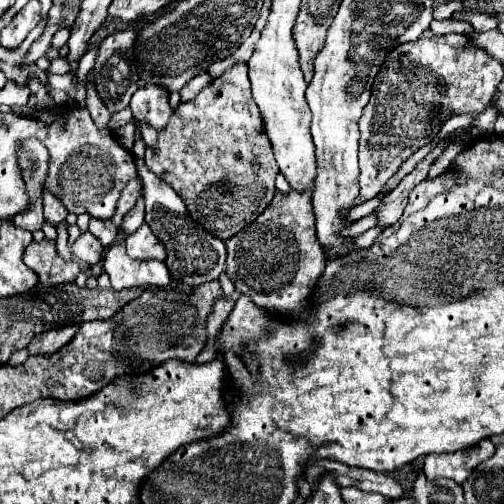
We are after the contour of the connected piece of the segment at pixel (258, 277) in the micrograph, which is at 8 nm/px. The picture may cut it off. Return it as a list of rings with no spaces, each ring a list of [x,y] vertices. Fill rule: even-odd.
[[[278,191],[270,207],[254,223],[226,241],[226,249],[228,277],[260,309],[272,315],[310,311],[308,299],[324,271],[326,255],[314,235],[314,211],[308,193]]]

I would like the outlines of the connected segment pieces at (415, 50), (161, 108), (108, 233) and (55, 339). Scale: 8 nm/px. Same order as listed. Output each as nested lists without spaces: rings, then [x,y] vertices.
[[[428,30],[429,34],[420,35],[416,41],[410,41],[410,43],[404,43],[404,45],[400,45],[400,47],[396,47],[388,57],[386,57],[386,61],[382,63],[382,69],[378,71],[378,75],[376,75],[376,79],[374,79],[374,85],[372,85],[372,97],[370,97],[370,101],[368,101],[368,105],[366,105],[366,111],[362,113],[362,119],[358,121],[358,127],[360,127],[360,175],[358,175],[358,185],[360,185],[360,195],[358,195],[358,199],[354,201],[354,203],[364,203],[364,201],[368,201],[368,199],[372,199],[372,197],[376,197],[378,195],[378,191],[384,187],[384,183],[400,169],[400,165],[412,155],[412,153],[416,153],[420,147],[424,147],[426,143],[430,143],[438,133],[440,133],[440,127],[442,127],[442,123],[446,121],[446,119],[450,119],[452,115],[462,115],[462,113],[482,113],[488,105],[490,105],[490,99],[492,99],[492,95],[496,93],[496,87],[498,87],[498,83],[502,81],[502,65],[496,61],[496,59],[492,59],[490,55],[486,55],[482,49],[478,49],[478,47],[474,47],[474,43],[470,41],[470,37],[466,37],[466,35],[452,33],[447,35],[433,35]]]
[[[146,85],[146,87],[138,89],[130,101],[134,119],[138,123],[148,121],[156,131],[162,131],[172,115],[168,97],[170,97],[170,91],[166,91],[166,87]]]
[[[92,217],[88,231],[94,237],[98,237],[104,247],[110,247],[116,241],[116,235],[118,235],[118,227],[114,227],[114,223],[110,219],[94,219]]]
[[[62,327],[58,331],[46,331],[30,341],[28,351],[30,355],[52,355],[58,349],[62,349],[66,343],[70,343],[70,339],[74,339],[76,333],[78,327]]]

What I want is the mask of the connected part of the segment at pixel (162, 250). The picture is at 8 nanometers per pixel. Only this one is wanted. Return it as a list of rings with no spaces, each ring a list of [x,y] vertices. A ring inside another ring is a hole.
[[[144,223],[136,233],[128,235],[124,239],[128,255],[132,259],[166,259],[166,247],[162,247],[162,243],[158,243],[156,235],[150,231],[150,227]],[[136,237],[136,239],[134,239]],[[130,239],[130,241],[126,241]]]

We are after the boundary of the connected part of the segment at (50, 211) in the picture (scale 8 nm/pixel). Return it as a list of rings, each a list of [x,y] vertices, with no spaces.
[[[50,191],[44,193],[44,217],[46,221],[50,221],[52,225],[58,225],[60,221],[64,221],[68,215],[66,207],[62,205],[62,201],[56,195],[50,195]]]

